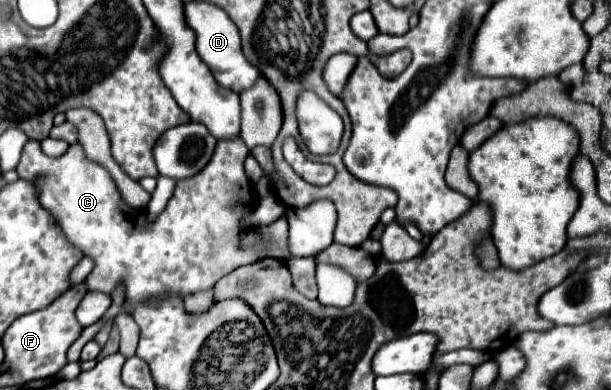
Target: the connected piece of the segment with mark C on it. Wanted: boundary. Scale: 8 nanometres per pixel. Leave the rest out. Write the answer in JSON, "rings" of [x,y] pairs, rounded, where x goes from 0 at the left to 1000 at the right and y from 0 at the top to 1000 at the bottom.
{"rings":[[[394,356],[358,362],[349,403],[336,423],[336,433],[329,433],[316,454],[290,464],[283,505],[277,510],[270,541],[244,582],[226,582],[226,562],[223,564],[226,536],[211,531],[201,515],[195,487],[188,485],[188,469],[182,469],[178,444],[169,428],[142,413],[126,367],[119,367],[106,397],[87,408],[67,387],[64,362],[44,362],[44,372],[38,377],[38,392],[34,392],[34,413],[28,423],[28,444],[34,459],[41,459],[61,479],[64,521],[90,556],[90,567],[97,572],[110,618],[123,638],[129,638],[139,659],[152,664],[155,685],[139,715],[142,741],[182,751],[195,721],[205,726],[205,767],[208,767],[205,797],[214,803],[214,792],[224,777],[231,777],[234,767],[244,767],[244,762],[260,767],[277,751],[290,751],[290,756],[303,762],[306,751],[342,741],[345,731],[352,731],[362,710],[368,710],[381,690],[404,679],[404,674],[417,674],[417,664],[427,664],[427,659],[463,664],[460,644],[470,628],[470,562],[457,562],[437,582],[424,582],[430,592],[430,608],[440,623],[447,623],[444,644],[424,649],[424,644],[411,644],[411,638],[401,638],[401,644],[391,638],[391,603],[394,603],[391,562],[398,556],[401,541],[411,541],[421,521],[414,474],[408,469],[408,459],[401,454],[401,438],[398,438],[398,413],[404,397],[408,397],[408,382],[398,372]]]}

